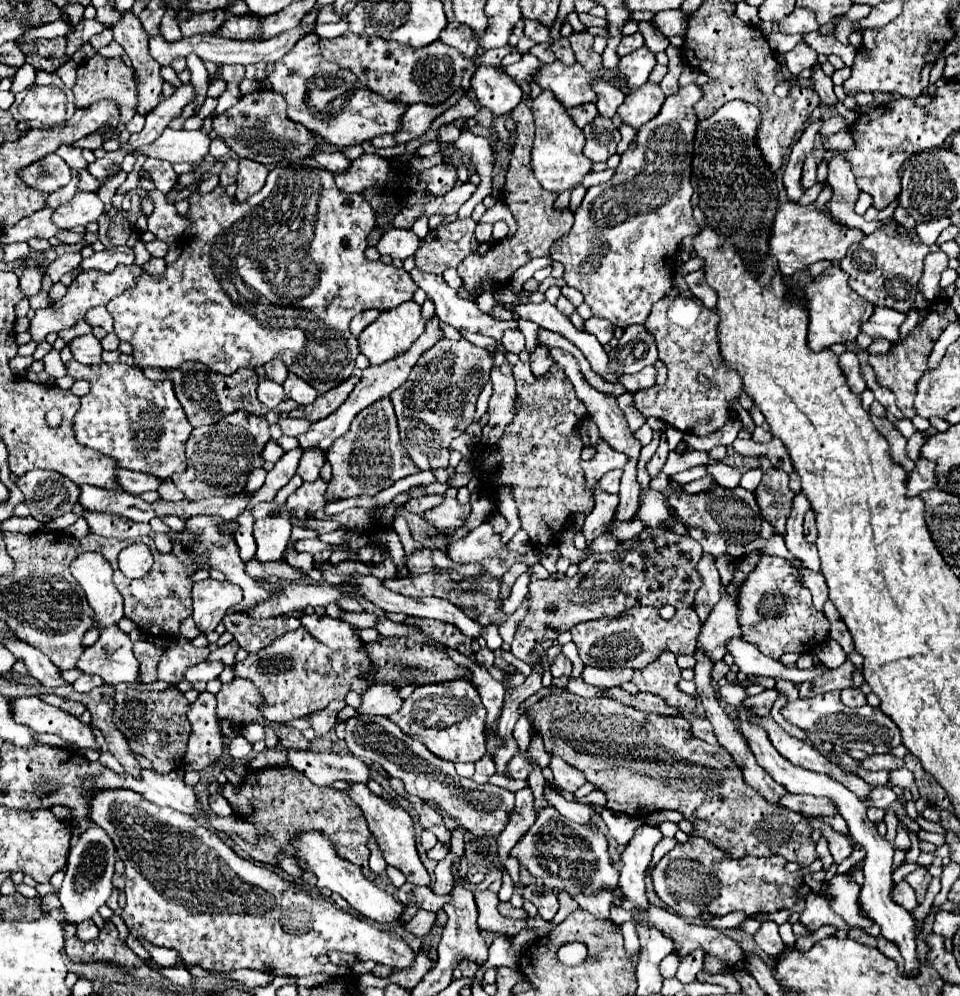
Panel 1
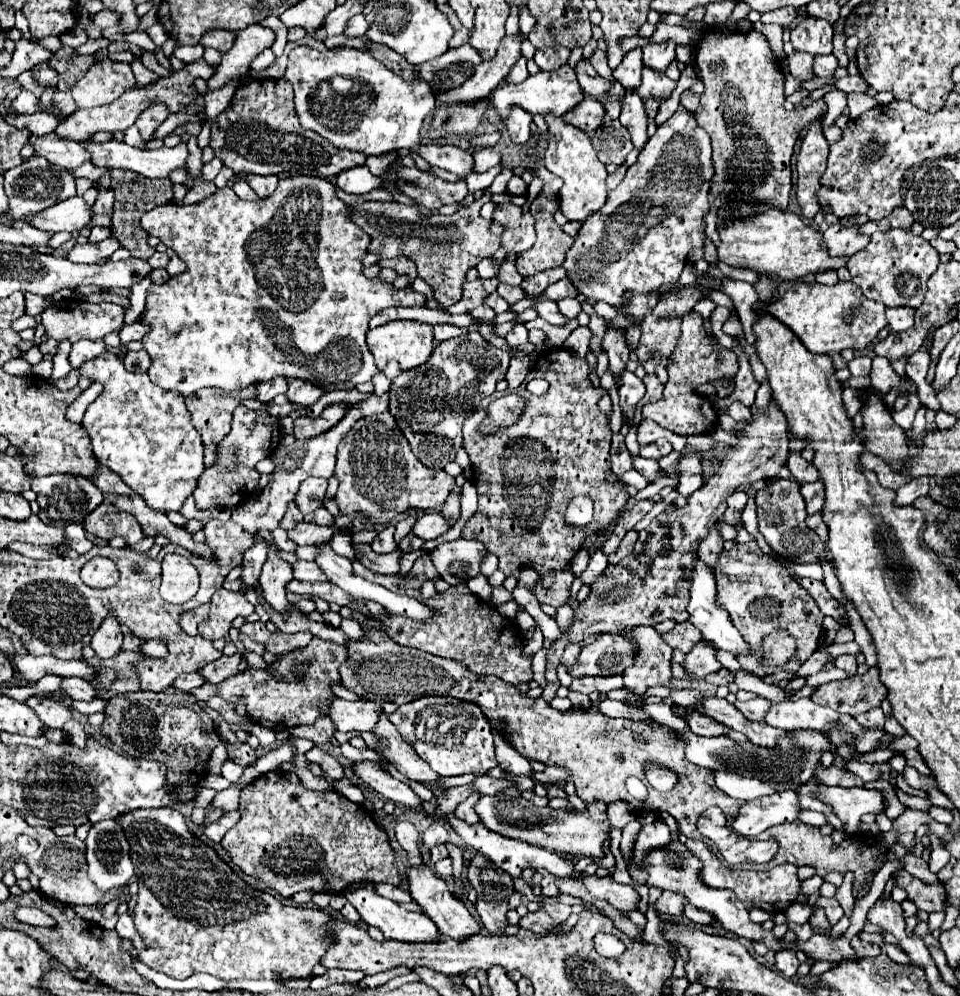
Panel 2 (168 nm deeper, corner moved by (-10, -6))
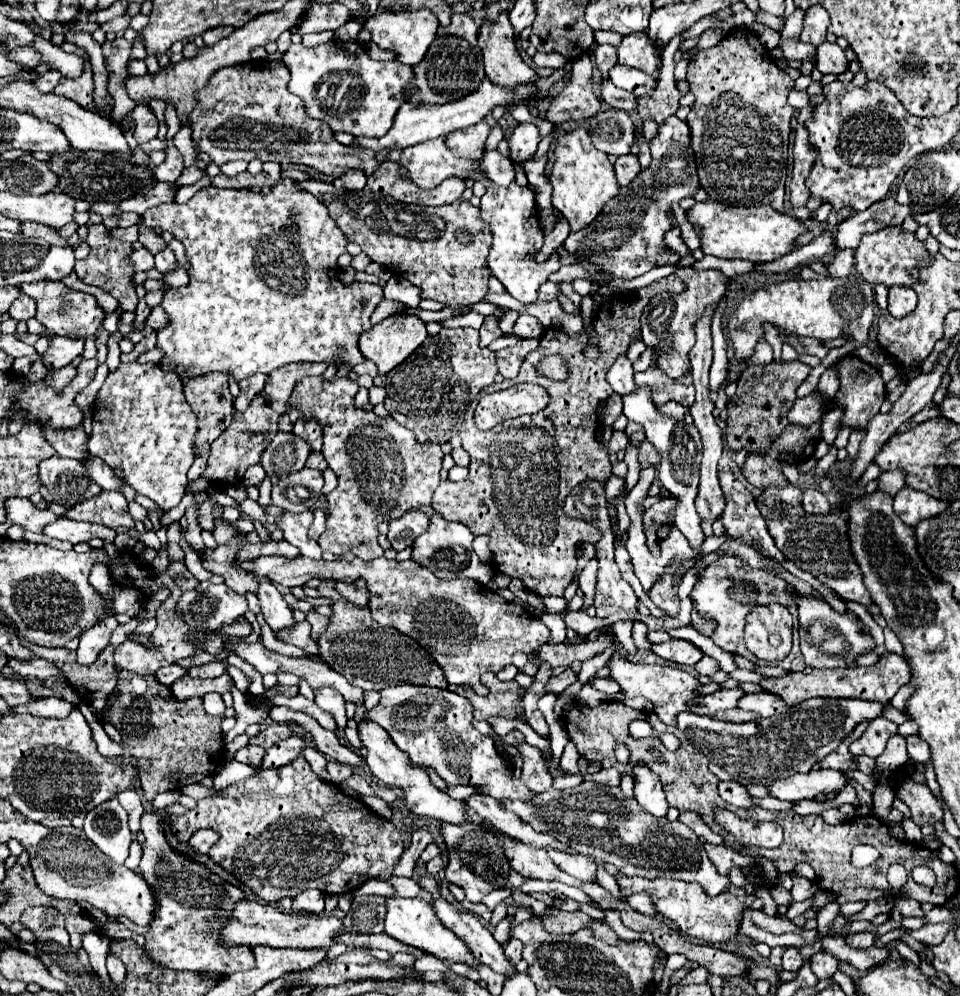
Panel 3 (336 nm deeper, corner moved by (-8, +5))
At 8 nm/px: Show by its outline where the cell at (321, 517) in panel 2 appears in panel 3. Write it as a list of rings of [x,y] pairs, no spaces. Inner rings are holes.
[[[314,508],[312,514],[314,514],[314,520],[312,520],[312,526],[310,526],[308,536],[312,536],[316,540],[326,530],[326,512],[322,508]]]

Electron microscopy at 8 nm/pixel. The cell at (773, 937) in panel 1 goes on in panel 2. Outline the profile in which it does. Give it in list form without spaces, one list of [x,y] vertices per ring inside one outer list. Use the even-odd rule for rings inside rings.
[[[778,951],[778,953],[776,953],[776,969],[778,969],[784,977],[792,979],[792,977],[796,975],[798,965],[800,965],[800,961],[796,959],[796,953],[794,953],[794,951]]]

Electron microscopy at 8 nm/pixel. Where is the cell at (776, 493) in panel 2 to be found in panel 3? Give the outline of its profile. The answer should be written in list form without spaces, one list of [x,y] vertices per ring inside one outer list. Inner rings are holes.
[[[788,482],[784,488],[766,488],[756,500],[756,506],[760,508],[760,514],[766,520],[770,536],[774,538],[778,550],[798,568],[826,582],[844,600],[854,600],[860,602],[862,606],[868,606],[872,602],[870,594],[862,584],[860,568],[854,562],[854,556],[850,552],[848,536],[844,536],[846,514],[844,512],[830,512],[826,516],[806,514],[802,510],[800,496],[802,490],[792,482]]]

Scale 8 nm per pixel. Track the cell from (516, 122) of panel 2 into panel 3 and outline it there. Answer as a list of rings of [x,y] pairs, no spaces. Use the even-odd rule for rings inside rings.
[[[528,122],[516,124],[512,130],[512,136],[508,138],[510,160],[516,164],[530,160],[538,148],[538,142],[540,142],[540,136],[538,136],[536,124],[528,124]]]

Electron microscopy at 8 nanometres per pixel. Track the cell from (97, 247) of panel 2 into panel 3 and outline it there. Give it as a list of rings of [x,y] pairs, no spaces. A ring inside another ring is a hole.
[[[130,226],[130,228],[112,228],[108,230],[108,236],[116,238],[116,240],[128,240],[130,244],[138,240],[138,226]]]

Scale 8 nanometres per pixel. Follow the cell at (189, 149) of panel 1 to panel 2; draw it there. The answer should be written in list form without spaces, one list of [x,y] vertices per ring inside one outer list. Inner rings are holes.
[[[110,139],[106,143],[84,141],[84,149],[90,153],[90,163],[106,169],[130,169],[144,177],[168,177],[172,169],[186,165],[186,145],[160,147],[160,149],[138,149],[122,141]]]

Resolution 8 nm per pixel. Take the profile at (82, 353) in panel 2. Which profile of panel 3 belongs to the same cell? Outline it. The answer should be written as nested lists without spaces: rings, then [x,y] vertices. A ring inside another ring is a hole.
[[[54,336],[50,340],[50,348],[44,354],[44,362],[50,368],[64,368],[84,350],[84,340],[68,338],[68,336]]]

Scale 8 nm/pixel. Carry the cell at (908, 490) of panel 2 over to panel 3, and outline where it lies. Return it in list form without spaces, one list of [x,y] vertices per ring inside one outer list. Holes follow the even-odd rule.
[[[880,472],[878,476],[878,488],[890,496],[896,496],[896,492],[900,492],[904,488],[904,472]]]

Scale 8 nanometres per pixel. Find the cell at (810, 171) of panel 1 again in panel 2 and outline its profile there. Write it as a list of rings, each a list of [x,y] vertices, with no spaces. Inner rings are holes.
[[[814,121],[808,127],[808,133],[802,137],[800,153],[796,159],[798,171],[796,197],[806,219],[814,219],[814,215],[820,211],[818,199],[814,199],[814,195],[818,191],[818,179],[822,177],[822,171],[826,171],[826,159],[828,143],[822,133],[822,121]]]

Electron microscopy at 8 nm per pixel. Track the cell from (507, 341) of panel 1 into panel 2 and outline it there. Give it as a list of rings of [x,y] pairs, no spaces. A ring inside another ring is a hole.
[[[514,325],[512,331],[506,335],[506,341],[510,347],[518,347],[524,345],[528,341],[528,329],[524,325]]]

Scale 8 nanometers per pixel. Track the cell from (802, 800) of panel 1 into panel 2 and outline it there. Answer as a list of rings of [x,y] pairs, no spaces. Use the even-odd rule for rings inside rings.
[[[782,791],[766,797],[758,797],[752,801],[746,801],[734,821],[734,831],[742,837],[756,837],[764,829],[778,825],[778,823],[790,823],[798,817],[798,799],[794,791]]]

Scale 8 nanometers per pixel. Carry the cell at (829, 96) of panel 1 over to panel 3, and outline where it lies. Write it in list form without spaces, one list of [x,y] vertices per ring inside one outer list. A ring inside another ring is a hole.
[[[800,8],[792,16],[788,16],[788,20],[784,24],[784,30],[782,30],[782,40],[798,40],[800,38],[802,18],[804,18],[804,12]]]

